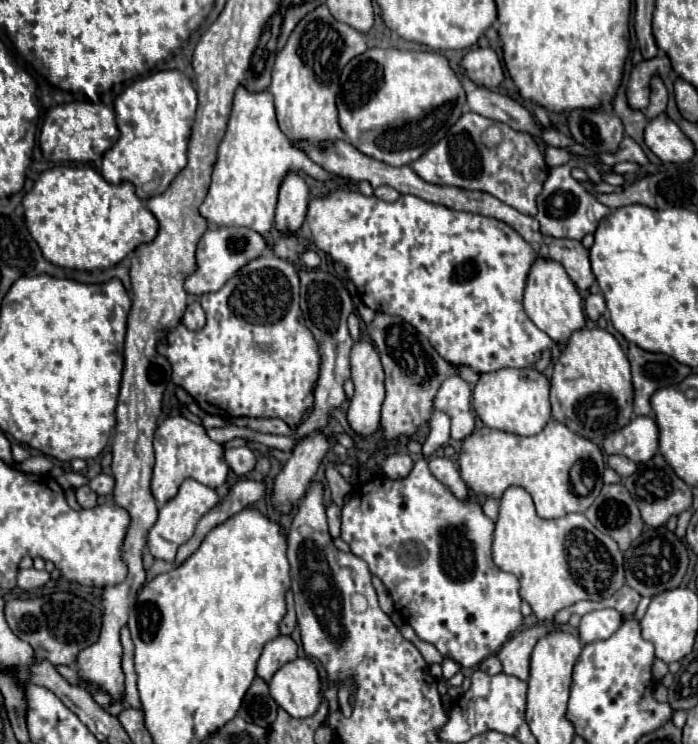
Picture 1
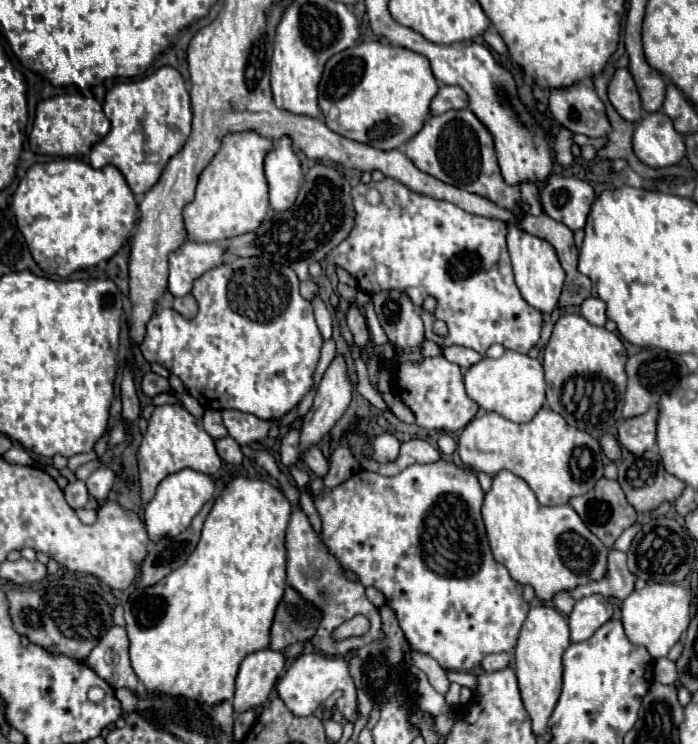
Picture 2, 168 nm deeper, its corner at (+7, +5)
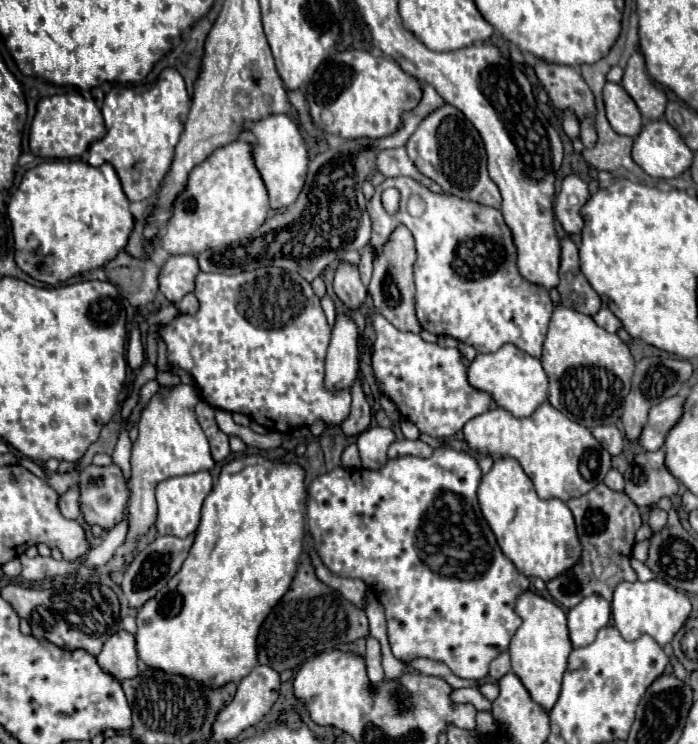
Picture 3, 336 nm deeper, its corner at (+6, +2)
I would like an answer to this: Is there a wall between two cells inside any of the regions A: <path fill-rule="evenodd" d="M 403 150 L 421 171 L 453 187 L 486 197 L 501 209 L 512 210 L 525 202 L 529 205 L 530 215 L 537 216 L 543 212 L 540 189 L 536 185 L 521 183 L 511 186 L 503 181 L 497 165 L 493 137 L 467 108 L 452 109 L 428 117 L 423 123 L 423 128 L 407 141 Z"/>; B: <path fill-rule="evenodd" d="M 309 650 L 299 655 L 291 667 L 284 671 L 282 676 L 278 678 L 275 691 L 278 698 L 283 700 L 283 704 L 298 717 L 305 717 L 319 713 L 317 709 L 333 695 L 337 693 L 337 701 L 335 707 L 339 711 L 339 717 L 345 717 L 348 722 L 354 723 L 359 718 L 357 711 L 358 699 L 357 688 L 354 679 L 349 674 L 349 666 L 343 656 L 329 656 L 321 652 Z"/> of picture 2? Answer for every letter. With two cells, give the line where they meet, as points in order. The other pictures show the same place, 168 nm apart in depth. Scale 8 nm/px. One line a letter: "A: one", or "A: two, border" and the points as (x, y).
A: one
B: one

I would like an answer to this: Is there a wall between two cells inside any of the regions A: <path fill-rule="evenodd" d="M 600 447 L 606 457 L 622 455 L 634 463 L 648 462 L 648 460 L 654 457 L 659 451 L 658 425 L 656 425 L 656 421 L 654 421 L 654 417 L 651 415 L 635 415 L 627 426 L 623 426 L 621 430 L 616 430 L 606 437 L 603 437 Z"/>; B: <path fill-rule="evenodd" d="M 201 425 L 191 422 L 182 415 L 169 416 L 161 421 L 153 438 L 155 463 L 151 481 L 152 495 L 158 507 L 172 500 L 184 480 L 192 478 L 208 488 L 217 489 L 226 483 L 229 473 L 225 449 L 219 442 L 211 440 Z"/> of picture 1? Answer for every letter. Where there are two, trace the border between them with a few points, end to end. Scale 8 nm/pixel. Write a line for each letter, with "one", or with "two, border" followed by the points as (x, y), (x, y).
A: one
B: one

